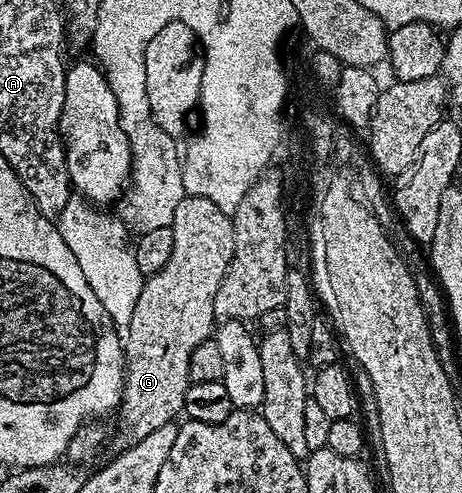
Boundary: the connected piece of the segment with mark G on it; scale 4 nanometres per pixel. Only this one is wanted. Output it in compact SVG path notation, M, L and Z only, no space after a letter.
M202 196L184 197L182 204L178 204L178 209L174 212L171 228L174 232L174 252L170 254L170 260L166 262L166 268L162 268L156 274L149 274L145 277L144 287L134 307L134 314L130 317L126 333L122 338L124 344L124 393L120 397L120 405L118 407L120 431L114 434L110 442L110 446L114 448L113 451L116 452L128 450L131 446L138 445L142 440L146 440L146 436L150 436L150 432L158 432L158 428L162 428L168 422L176 422L181 417L184 401L186 400L186 392L192 382L190 358L194 356L194 350L198 348L198 344L202 344L207 338L213 337L214 323L217 321L214 316L214 296L218 296L218 288L222 288L222 280L226 276L234 256L234 228L232 227L230 215L222 212L222 208L218 208L218 204L213 204L212 201L206 200Z

